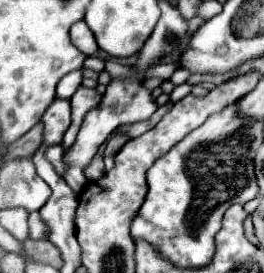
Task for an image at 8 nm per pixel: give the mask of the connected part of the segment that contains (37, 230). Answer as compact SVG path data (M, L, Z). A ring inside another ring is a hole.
M34 211L34 213L30 213L30 217L28 217L28 225L30 225L30 237L32 239L40 239L42 237L42 233L46 231L46 229L42 229L42 219L40 219L40 213L38 211Z

